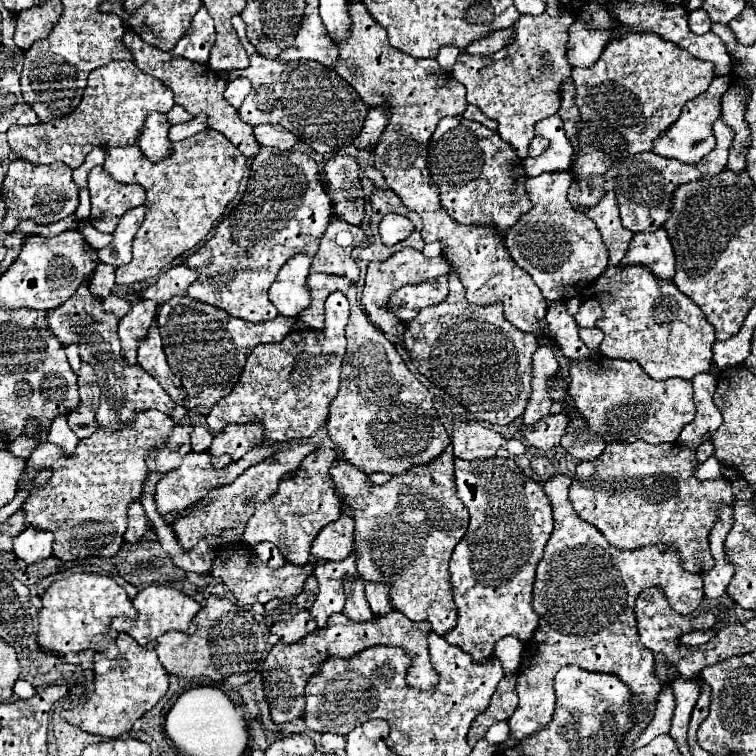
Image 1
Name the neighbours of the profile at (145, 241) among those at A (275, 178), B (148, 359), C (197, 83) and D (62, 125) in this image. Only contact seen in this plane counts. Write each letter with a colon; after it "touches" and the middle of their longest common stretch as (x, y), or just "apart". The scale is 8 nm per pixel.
A: touches (209, 235)
B: apart
C: touches (228, 140)
D: touches (120, 146)

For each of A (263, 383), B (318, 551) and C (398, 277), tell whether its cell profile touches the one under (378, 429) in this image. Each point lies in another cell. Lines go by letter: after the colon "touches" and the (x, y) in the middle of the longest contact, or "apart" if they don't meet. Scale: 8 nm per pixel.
A: touches (345, 339)
B: apart
C: touches (375, 325)

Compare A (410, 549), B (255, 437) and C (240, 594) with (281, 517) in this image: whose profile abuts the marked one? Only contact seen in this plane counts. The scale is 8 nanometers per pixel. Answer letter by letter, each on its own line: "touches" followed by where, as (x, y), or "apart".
A: touches (334, 481)
B: apart
C: touches (297, 564)

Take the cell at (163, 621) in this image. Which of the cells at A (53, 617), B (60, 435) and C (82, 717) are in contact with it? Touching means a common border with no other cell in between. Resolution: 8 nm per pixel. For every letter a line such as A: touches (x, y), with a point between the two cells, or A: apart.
A: touches (112, 627)
B: apart
C: touches (135, 639)

